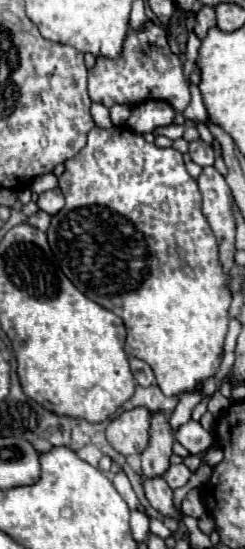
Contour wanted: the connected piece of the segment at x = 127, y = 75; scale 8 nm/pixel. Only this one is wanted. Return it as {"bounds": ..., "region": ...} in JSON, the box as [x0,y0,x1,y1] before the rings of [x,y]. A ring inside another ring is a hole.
{"bounds":[88,20,191,112],"region":[[[148,20],[140,30],[128,30],[122,54],[116,60],[104,56],[96,58],[94,68],[88,70],[88,92],[92,102],[100,102],[106,108],[112,108],[114,104],[134,108],[146,100],[164,100],[175,111],[183,112],[191,100],[182,62],[176,54],[172,54],[166,40],[166,30],[152,20]]]}

